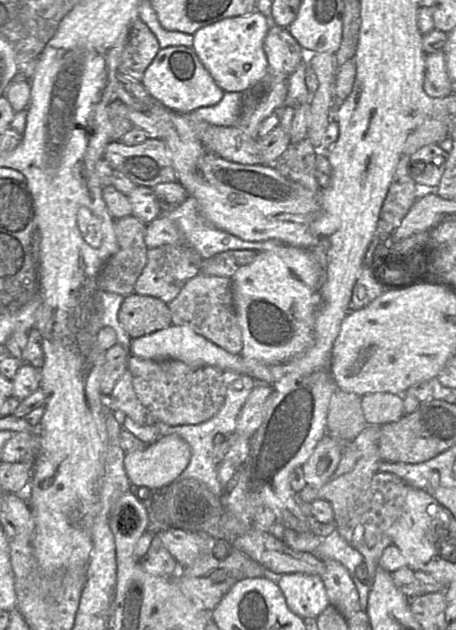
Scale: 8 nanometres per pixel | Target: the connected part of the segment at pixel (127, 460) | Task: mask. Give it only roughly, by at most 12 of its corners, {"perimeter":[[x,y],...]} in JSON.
{"perimeter":[[176,434],[124,457],[132,486],[161,490],[191,459]]}

